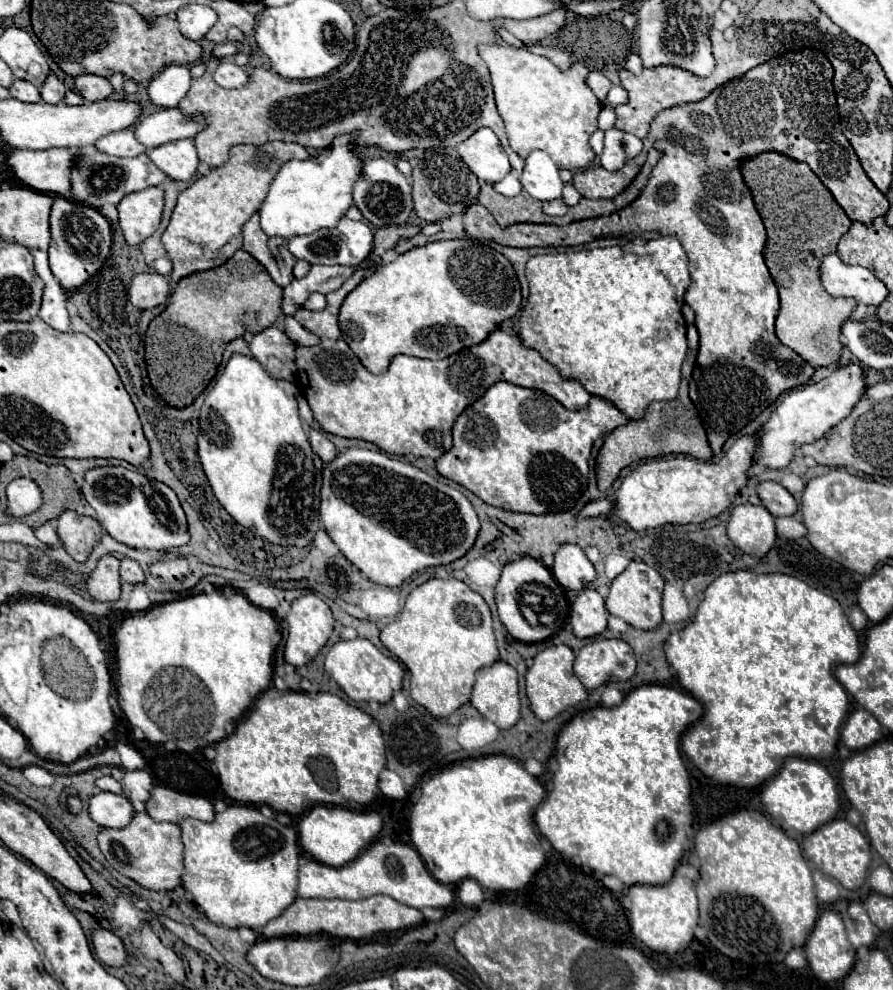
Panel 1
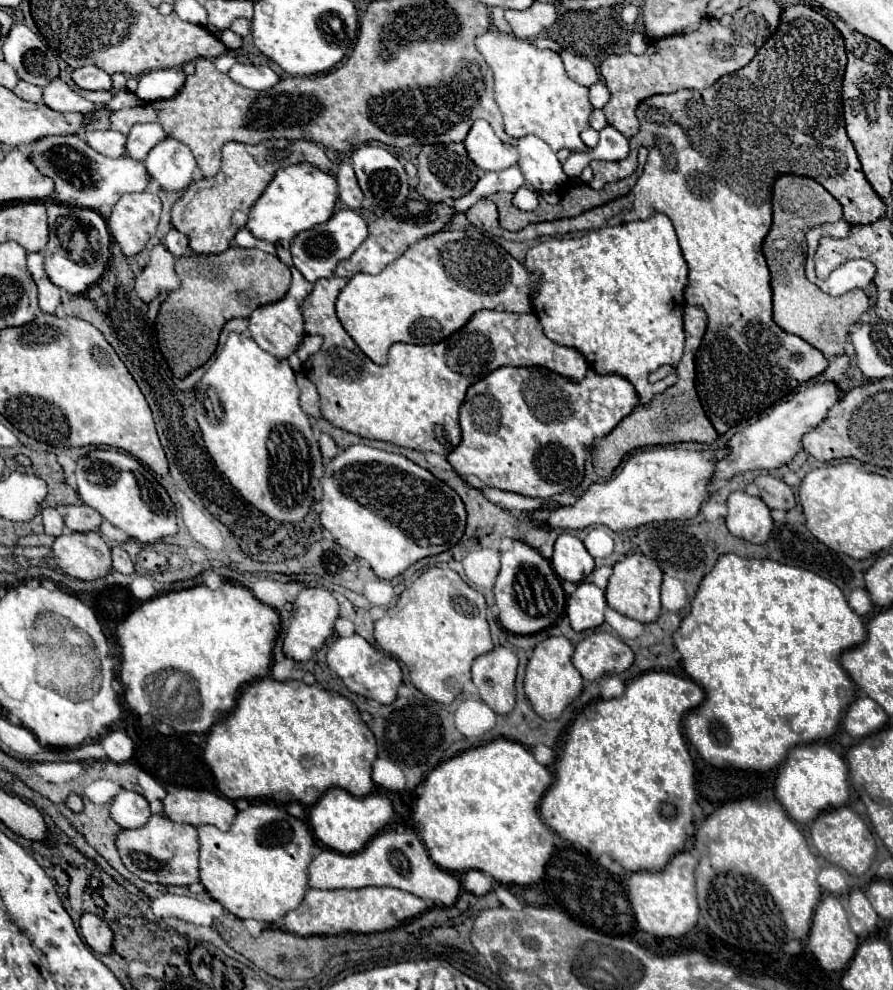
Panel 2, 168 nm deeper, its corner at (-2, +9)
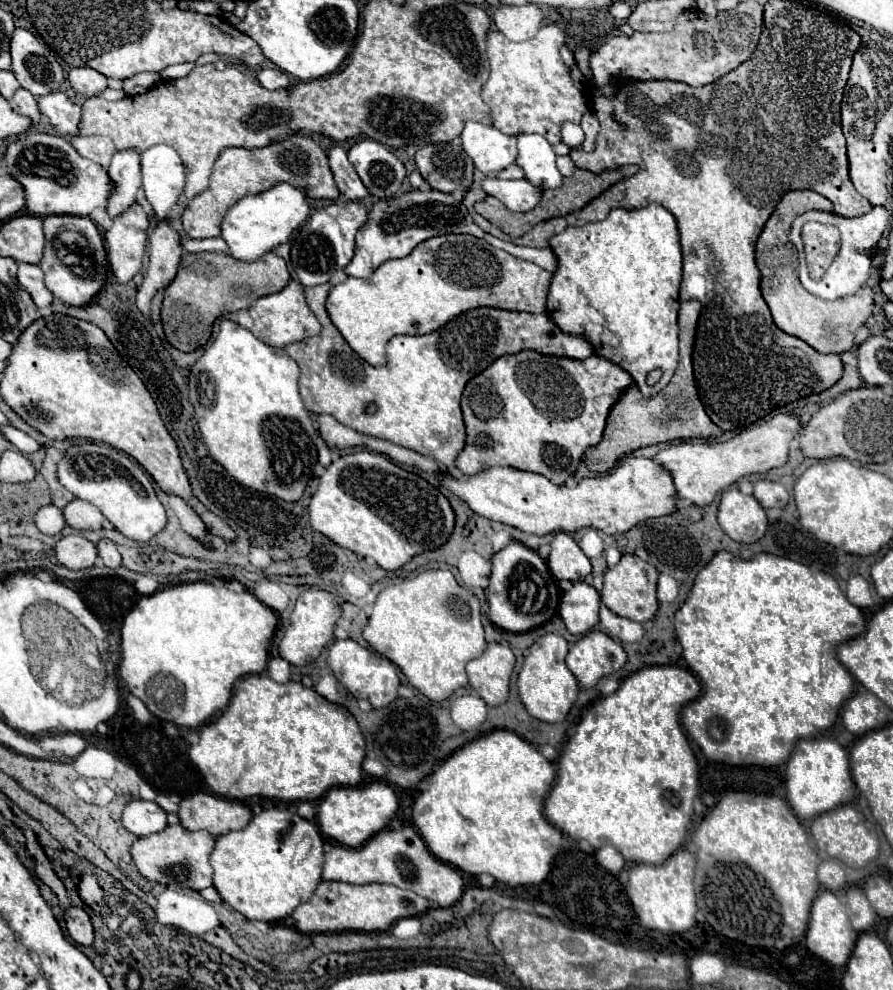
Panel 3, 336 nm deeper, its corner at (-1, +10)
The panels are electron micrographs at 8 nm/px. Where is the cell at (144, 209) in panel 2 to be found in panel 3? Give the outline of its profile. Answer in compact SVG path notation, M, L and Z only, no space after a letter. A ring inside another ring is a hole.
M134 204L130 210L120 214L112 228L104 234L108 260L120 284L130 282L140 272L148 224L148 214Z

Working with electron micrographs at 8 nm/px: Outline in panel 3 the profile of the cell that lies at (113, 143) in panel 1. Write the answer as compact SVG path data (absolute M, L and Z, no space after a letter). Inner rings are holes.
M74 136L74 140L70 140L70 144L74 146L74 150L100 164L102 168L108 168L110 166L110 158L114 154L114 144L110 142L110 138L106 136Z

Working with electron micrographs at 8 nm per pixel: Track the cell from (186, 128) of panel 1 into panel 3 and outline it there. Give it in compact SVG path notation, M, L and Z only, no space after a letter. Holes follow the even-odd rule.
M134 150L116 152L110 162L108 174L114 182L114 194L110 194L106 210L108 216L114 220L118 214L126 212L132 204L136 204L136 192L142 186L140 154Z

